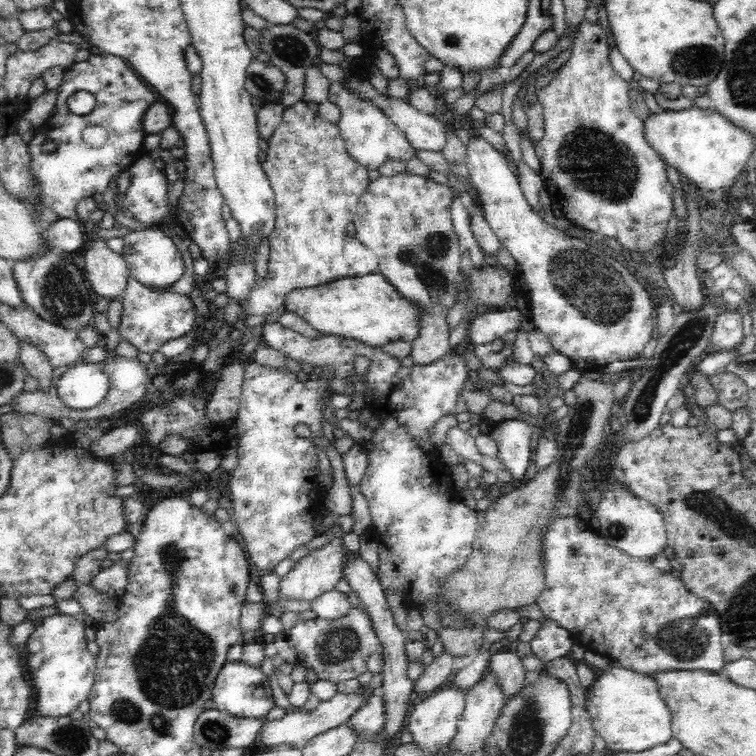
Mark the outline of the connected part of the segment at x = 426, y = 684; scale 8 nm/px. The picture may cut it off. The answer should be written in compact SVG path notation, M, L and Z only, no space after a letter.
M443 651L440 656L436 656L430 666L425 668L422 677L414 681L414 692L427 696L435 690L447 686L448 681L455 673L452 668L452 660L454 660L454 656L448 652Z

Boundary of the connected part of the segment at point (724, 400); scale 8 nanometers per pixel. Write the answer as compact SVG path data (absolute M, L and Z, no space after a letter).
M724 371L709 376L709 383L718 393L718 405L731 412L747 407L748 387L739 376Z

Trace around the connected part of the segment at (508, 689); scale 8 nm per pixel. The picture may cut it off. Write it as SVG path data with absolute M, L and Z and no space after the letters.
M508 643L497 650L491 656L489 664L493 674L497 676L500 689L506 698L517 695L522 690L522 686L526 684L527 671L513 644Z

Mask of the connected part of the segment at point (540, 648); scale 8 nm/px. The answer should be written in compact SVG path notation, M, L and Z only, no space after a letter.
M546 620L530 642L532 653L540 660L563 658L575 644L574 636L556 622Z

